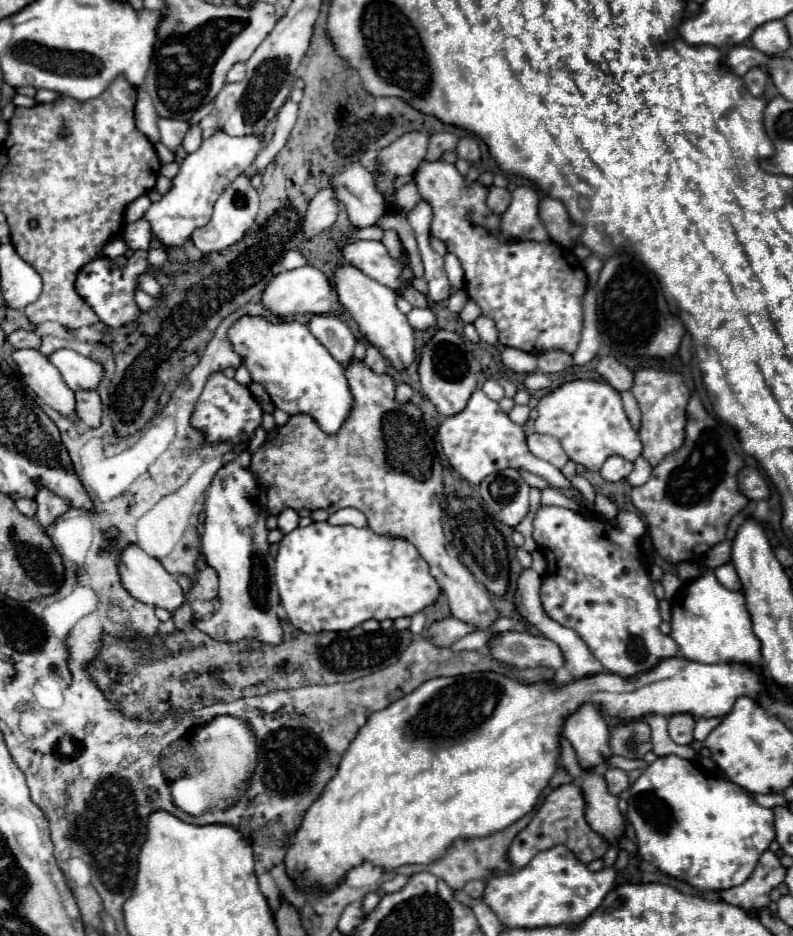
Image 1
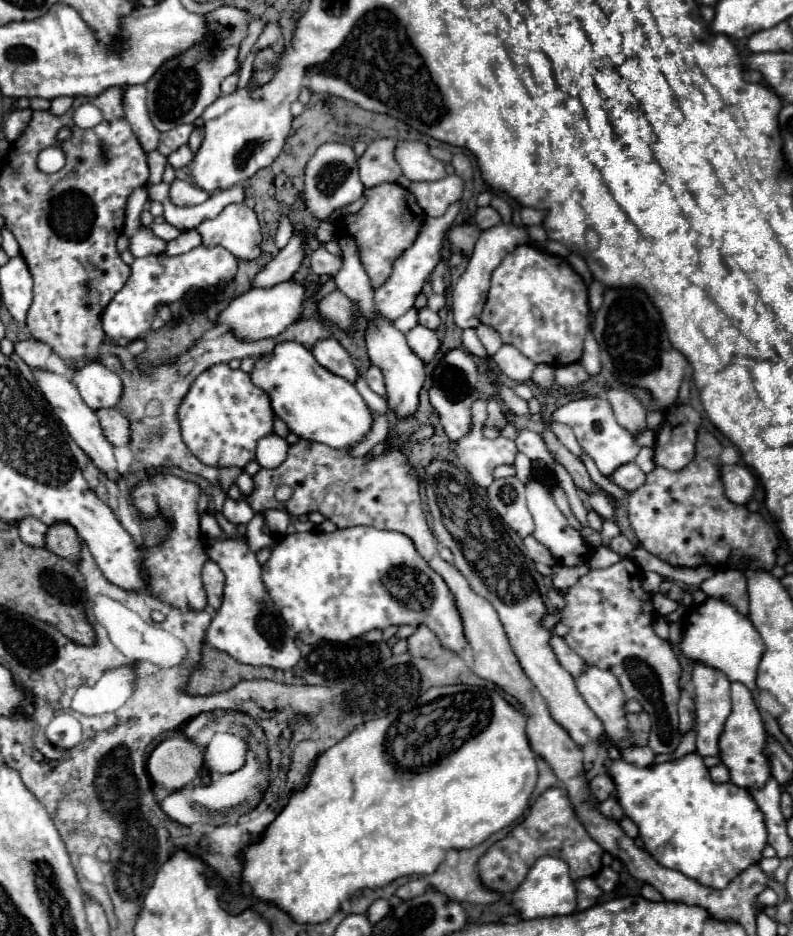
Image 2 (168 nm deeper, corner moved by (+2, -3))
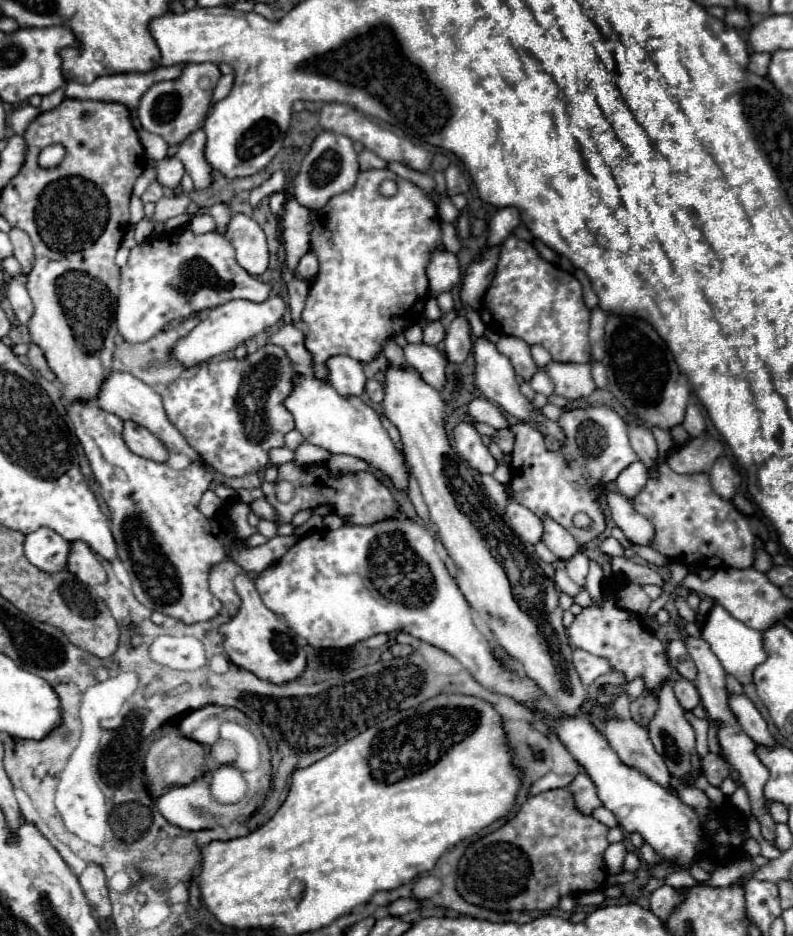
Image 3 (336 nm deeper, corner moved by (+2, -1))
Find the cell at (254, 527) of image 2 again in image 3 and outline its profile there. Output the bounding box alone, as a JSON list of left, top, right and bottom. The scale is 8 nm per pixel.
[68,401,256,623]

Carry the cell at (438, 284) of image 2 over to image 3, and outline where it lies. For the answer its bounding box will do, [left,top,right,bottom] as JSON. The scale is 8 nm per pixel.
[430,291,454,313]

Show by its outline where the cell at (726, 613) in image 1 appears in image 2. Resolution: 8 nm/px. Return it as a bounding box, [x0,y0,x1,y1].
[678,597,764,691]

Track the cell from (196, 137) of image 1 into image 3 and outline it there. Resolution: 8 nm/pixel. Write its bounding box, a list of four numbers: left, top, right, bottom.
[156,157,184,189]

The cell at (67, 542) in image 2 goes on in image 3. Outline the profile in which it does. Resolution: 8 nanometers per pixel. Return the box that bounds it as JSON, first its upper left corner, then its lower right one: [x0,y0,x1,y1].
[68,541,106,585]

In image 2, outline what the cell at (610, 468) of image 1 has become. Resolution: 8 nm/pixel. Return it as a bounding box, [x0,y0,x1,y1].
[610,463,646,493]

